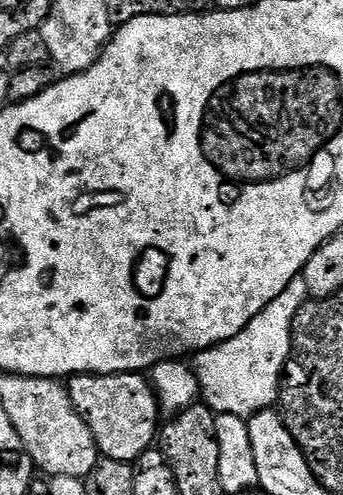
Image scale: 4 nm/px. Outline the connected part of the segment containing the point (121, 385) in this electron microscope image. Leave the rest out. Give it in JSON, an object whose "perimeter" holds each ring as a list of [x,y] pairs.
{"perimeter":[[[114,372],[112,376],[97,376],[84,374],[73,376],[66,381],[65,387],[77,414],[89,426],[93,438],[99,447],[99,454],[102,459],[116,460],[134,465],[141,454],[145,454],[156,443],[161,432],[161,409],[158,400],[155,398],[155,390],[151,387],[148,377],[137,372]]]}

